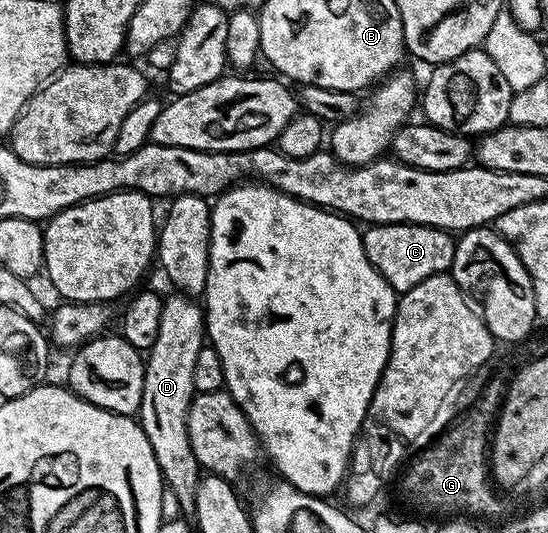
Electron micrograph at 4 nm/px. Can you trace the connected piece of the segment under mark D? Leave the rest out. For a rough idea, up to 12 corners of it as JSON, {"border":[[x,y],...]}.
{"border":[[162,300],[137,418],[165,490],[193,516],[204,468],[188,441],[206,317]]}

